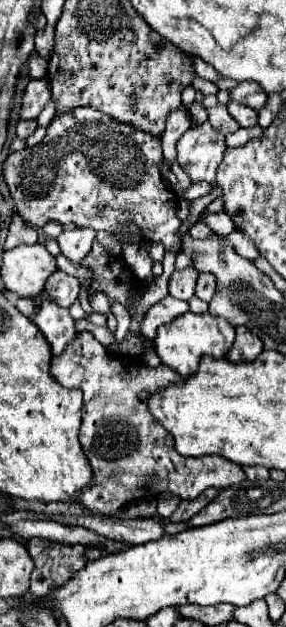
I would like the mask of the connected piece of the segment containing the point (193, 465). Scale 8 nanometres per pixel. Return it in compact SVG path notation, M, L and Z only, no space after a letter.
M85 330L77 336L77 340L73 340L67 346L67 350L61 356L53 358L51 374L53 378L57 378L61 386L75 386L75 388L79 386L83 390L83 422L81 422L79 442L83 444L83 450L93 468L93 480L83 490L83 496L79 500L93 514L113 514L115 510L127 506L133 500L139 500L145 496L159 496L165 492L175 494L181 500L195 500L205 488L211 488L211 486L227 488L227 486L239 484L245 478L241 466L229 462L223 456L185 458L173 448L173 436L151 416L147 408L147 398L151 392L161 390L167 384L181 378L177 372L173 372L165 364L159 364L157 368L149 368L139 358L109 356L107 348L89 330Z

